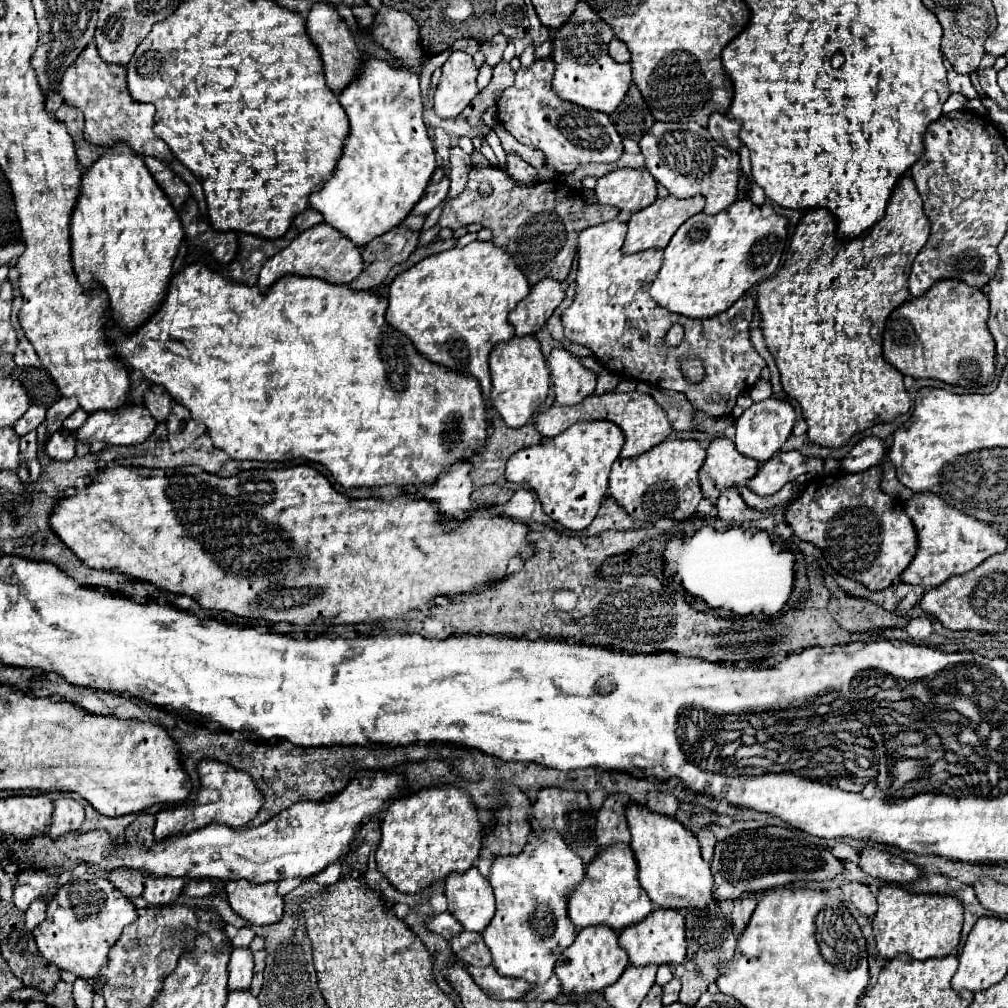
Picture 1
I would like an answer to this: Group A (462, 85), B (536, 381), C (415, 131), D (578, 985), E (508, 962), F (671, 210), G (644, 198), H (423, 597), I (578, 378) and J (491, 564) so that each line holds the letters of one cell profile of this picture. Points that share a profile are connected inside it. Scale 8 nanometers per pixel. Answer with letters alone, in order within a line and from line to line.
A
B
C
D
E
F
G
H J
I

